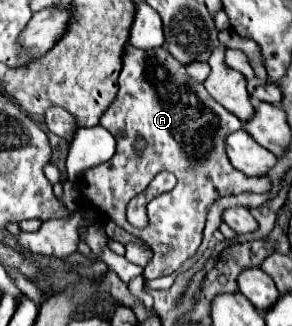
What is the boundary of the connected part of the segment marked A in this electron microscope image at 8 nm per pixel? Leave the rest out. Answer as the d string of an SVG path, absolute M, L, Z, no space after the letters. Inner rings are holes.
M125 46L119 92L101 116L101 126L115 136L117 152L111 160L85 172L81 192L103 216L151 244L153 266L143 270L145 280L175 272L197 252L207 208L217 198L241 192L267 192L271 188L269 178L249 178L231 166L225 154L225 136L239 130L243 122L215 102L201 82L187 76L185 66L167 48L139 50ZM137 138L145 140L145 150L141 152L135 150ZM161 170L171 170L177 176L177 186L149 202L149 224L145 228L133 228L125 218L127 202L143 192Z

